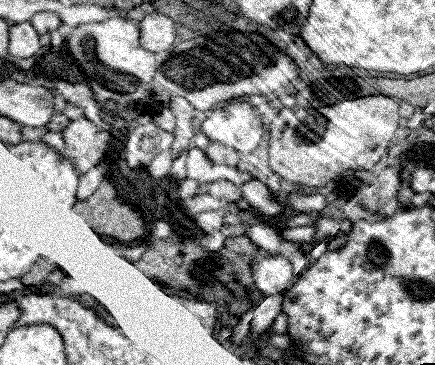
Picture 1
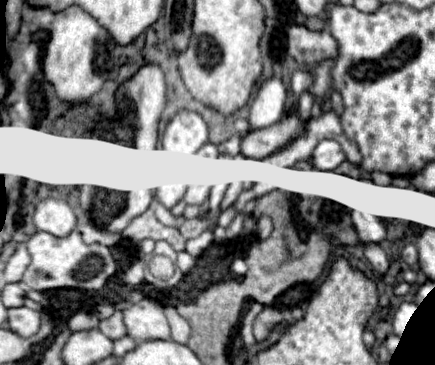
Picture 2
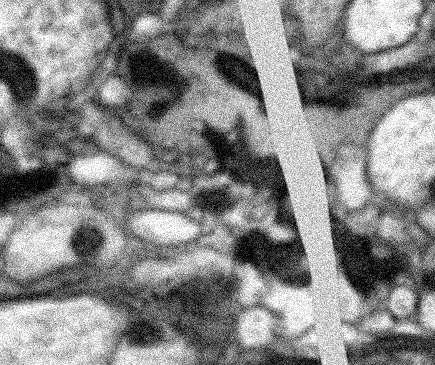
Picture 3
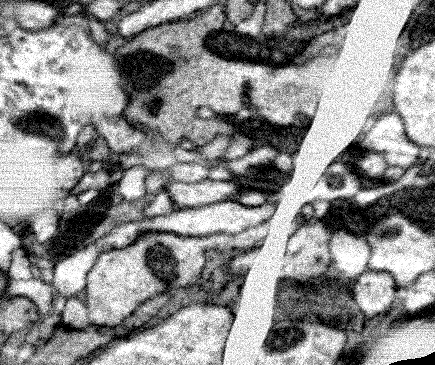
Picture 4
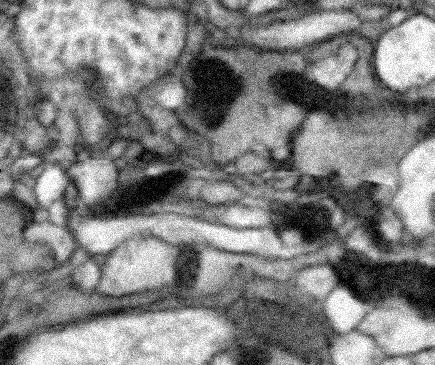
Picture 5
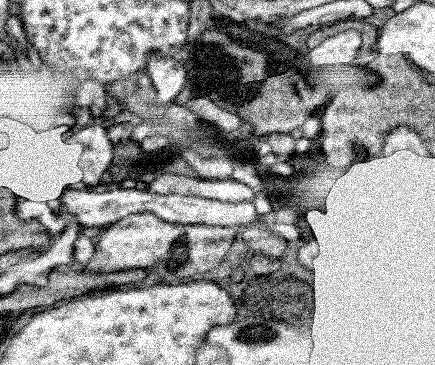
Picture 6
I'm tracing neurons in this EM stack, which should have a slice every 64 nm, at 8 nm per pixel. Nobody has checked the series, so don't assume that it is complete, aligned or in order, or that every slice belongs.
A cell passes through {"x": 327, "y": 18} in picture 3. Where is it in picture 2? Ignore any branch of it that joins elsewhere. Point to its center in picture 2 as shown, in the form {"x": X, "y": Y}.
{"x": 326, "y": 344}

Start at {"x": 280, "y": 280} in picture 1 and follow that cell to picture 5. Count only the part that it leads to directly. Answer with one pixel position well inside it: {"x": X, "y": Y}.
{"x": 170, "y": 95}

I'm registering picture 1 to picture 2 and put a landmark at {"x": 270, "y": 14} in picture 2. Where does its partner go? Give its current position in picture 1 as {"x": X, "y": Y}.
{"x": 372, "y": 166}

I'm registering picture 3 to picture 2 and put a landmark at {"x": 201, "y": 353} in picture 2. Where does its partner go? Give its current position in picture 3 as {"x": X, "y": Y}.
{"x": 368, "y": 125}

